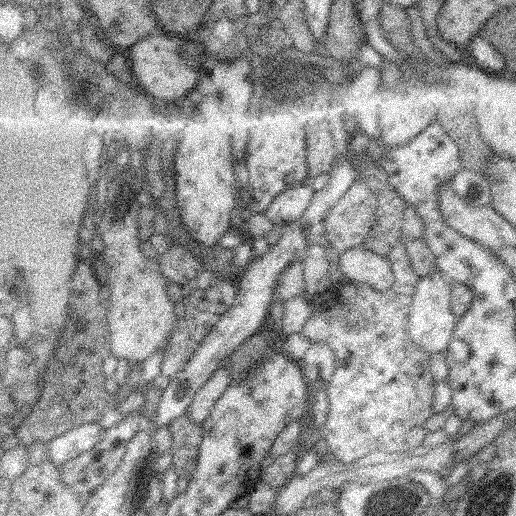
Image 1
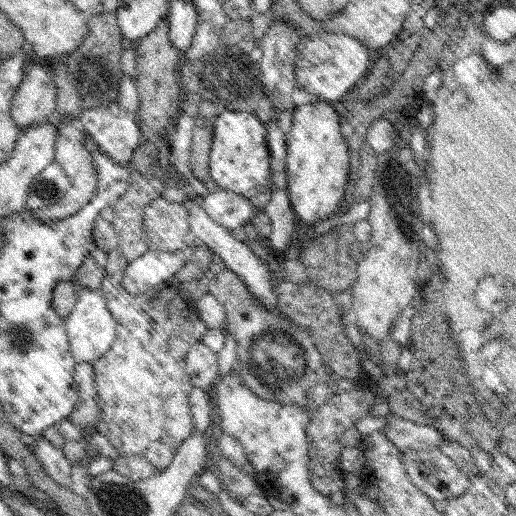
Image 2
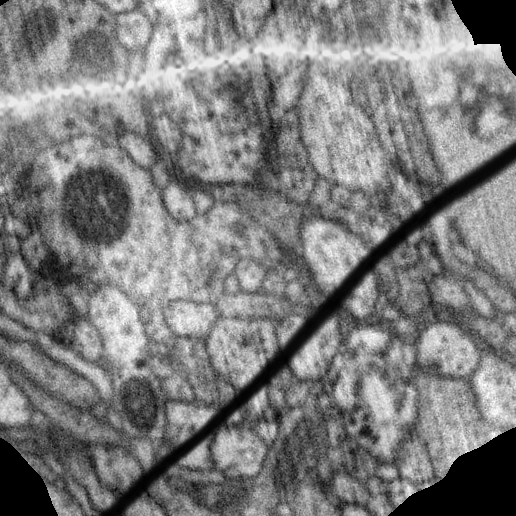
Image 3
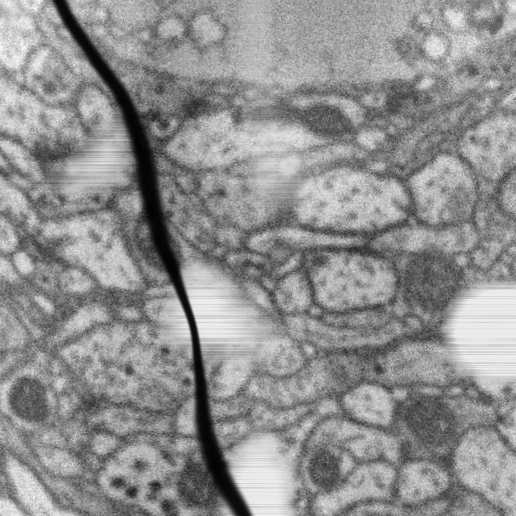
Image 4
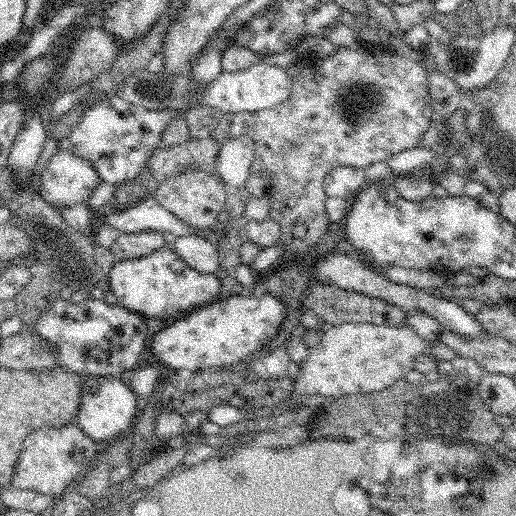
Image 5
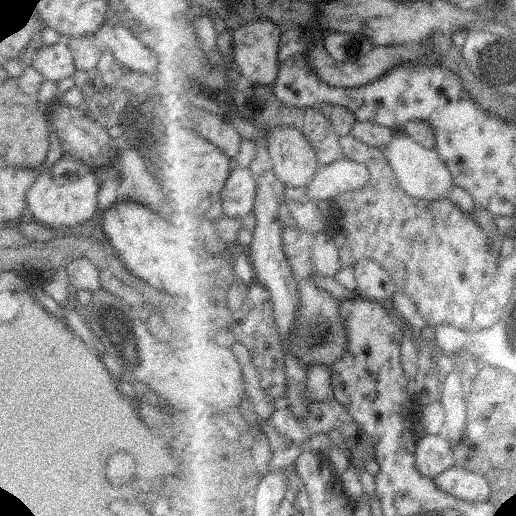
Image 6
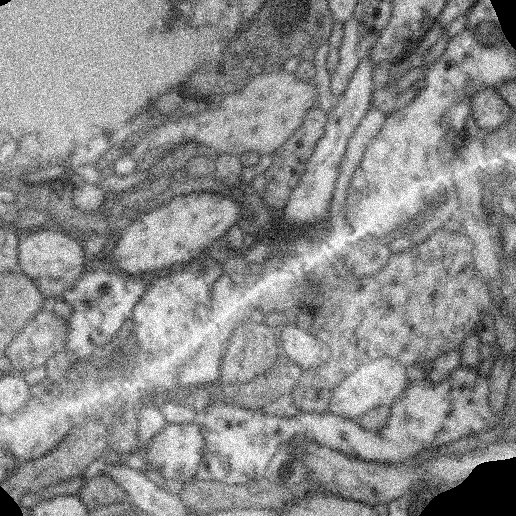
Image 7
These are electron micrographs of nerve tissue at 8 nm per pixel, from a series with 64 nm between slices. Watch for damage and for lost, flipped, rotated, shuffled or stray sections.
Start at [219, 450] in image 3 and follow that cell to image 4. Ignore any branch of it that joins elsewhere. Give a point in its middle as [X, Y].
[371, 404]

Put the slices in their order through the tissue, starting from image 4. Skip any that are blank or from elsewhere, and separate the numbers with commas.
4, 2, 6, 1, 7, 5, 3

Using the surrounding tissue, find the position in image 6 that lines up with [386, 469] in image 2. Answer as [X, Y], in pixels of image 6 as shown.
[323, 486]

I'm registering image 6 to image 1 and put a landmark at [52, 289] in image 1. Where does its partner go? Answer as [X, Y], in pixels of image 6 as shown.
[135, 445]

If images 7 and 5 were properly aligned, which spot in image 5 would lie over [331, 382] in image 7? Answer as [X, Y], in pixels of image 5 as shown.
[231, 116]

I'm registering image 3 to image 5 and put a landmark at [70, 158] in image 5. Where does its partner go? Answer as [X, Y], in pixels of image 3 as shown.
[210, 453]

